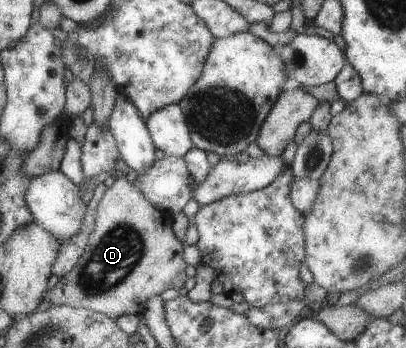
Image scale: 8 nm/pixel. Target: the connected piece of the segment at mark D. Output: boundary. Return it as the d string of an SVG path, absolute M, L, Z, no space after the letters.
M119 167L114 180L105 190L96 207L93 229L77 263L65 274L52 289L44 293L43 300L50 301L51 306L68 305L74 308L87 308L114 320L120 315L131 313L141 317L145 302L155 294L167 288L179 289L186 279L185 261L181 256L182 244L177 241L171 230L172 216L158 210L145 199L137 186L131 181L128 171Z

